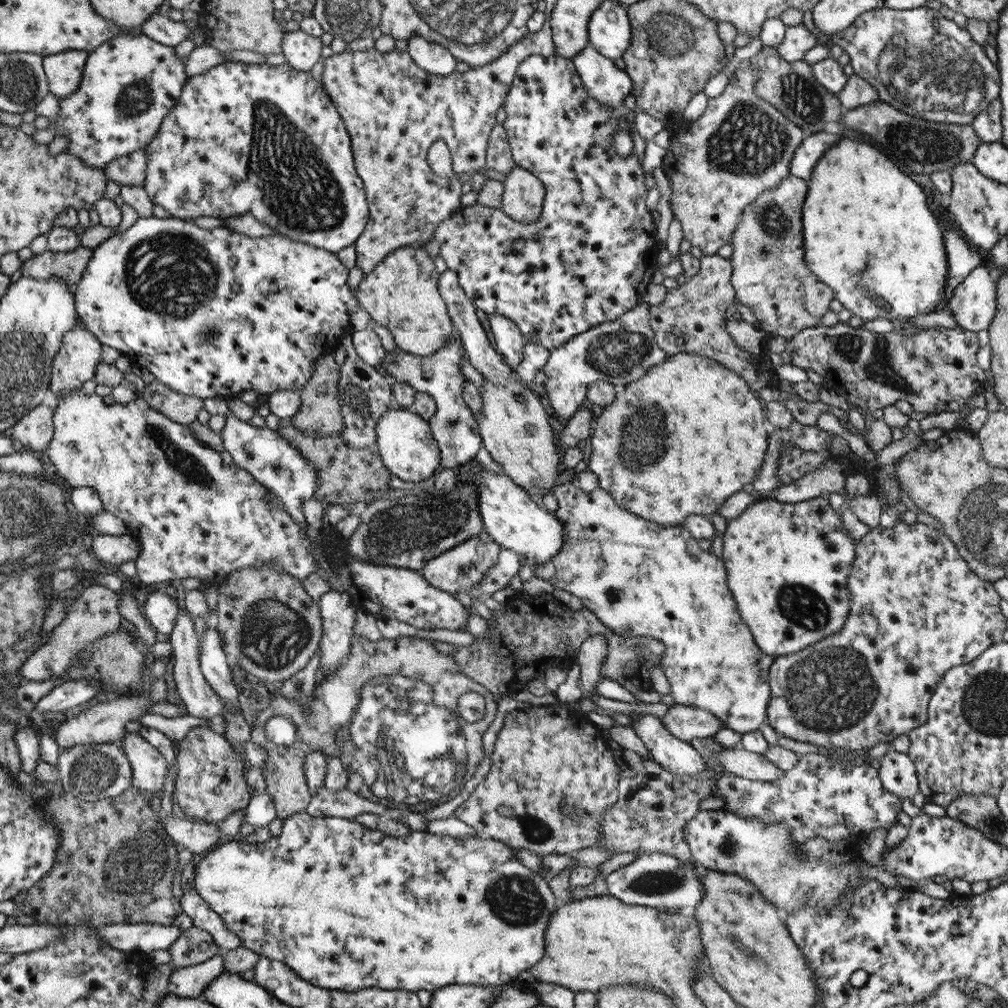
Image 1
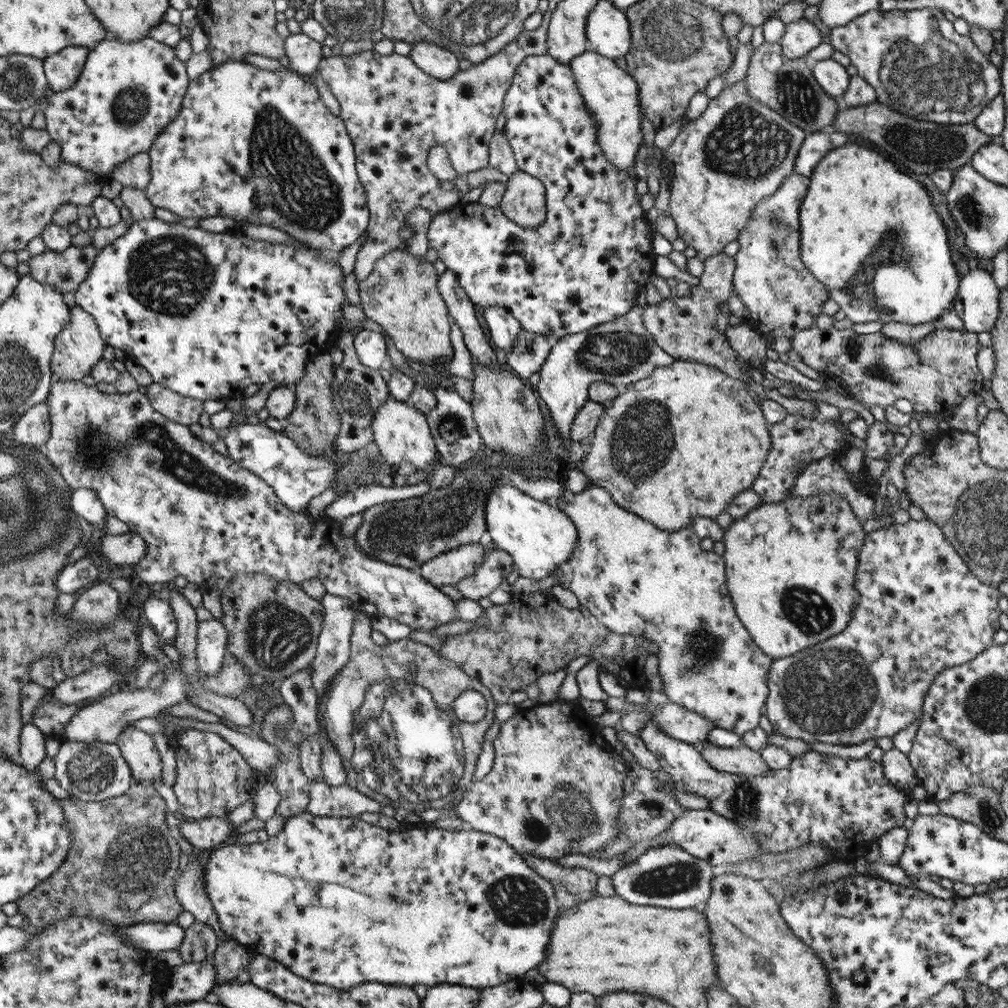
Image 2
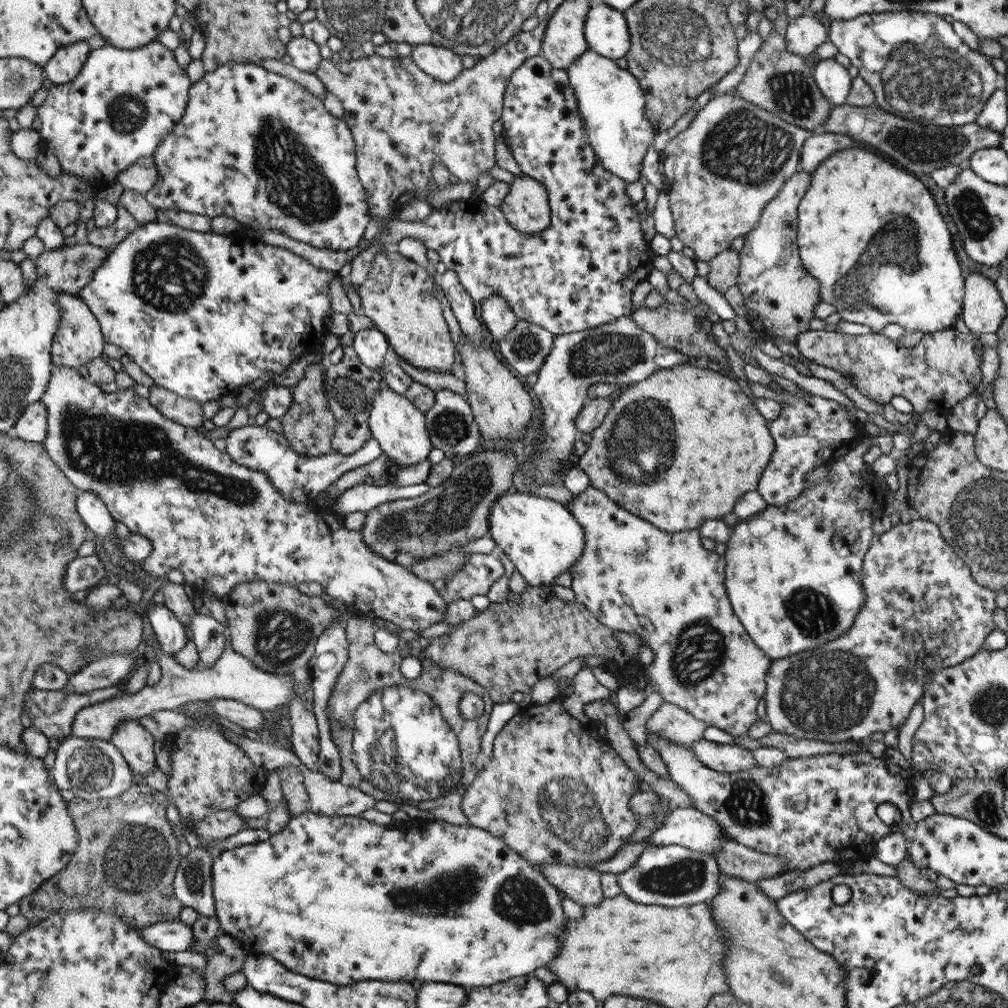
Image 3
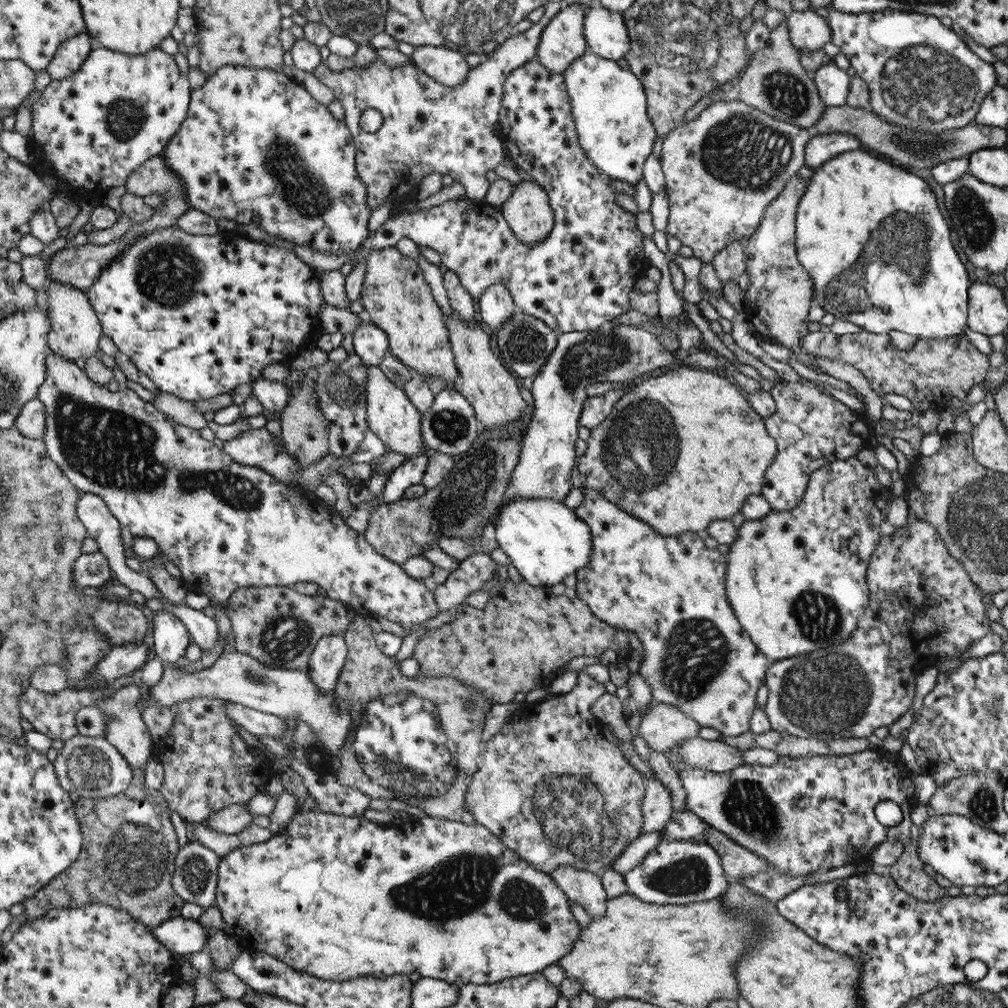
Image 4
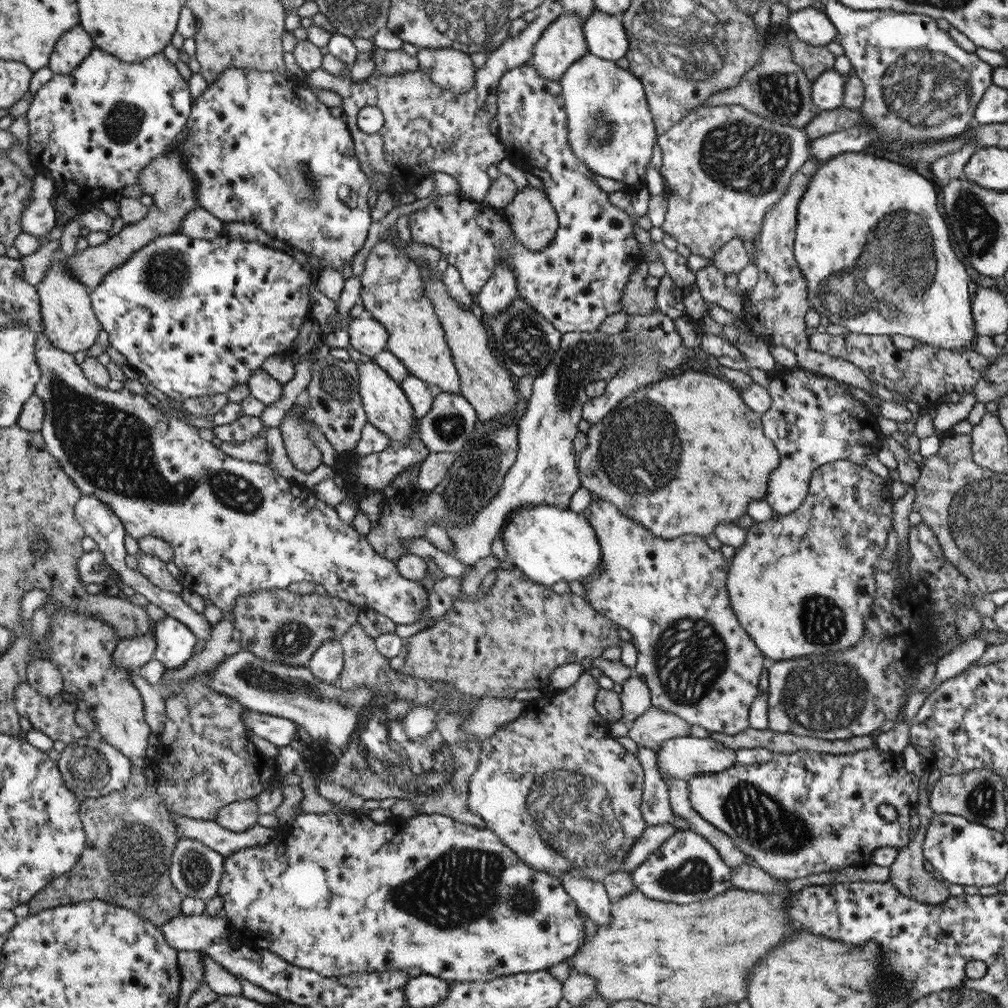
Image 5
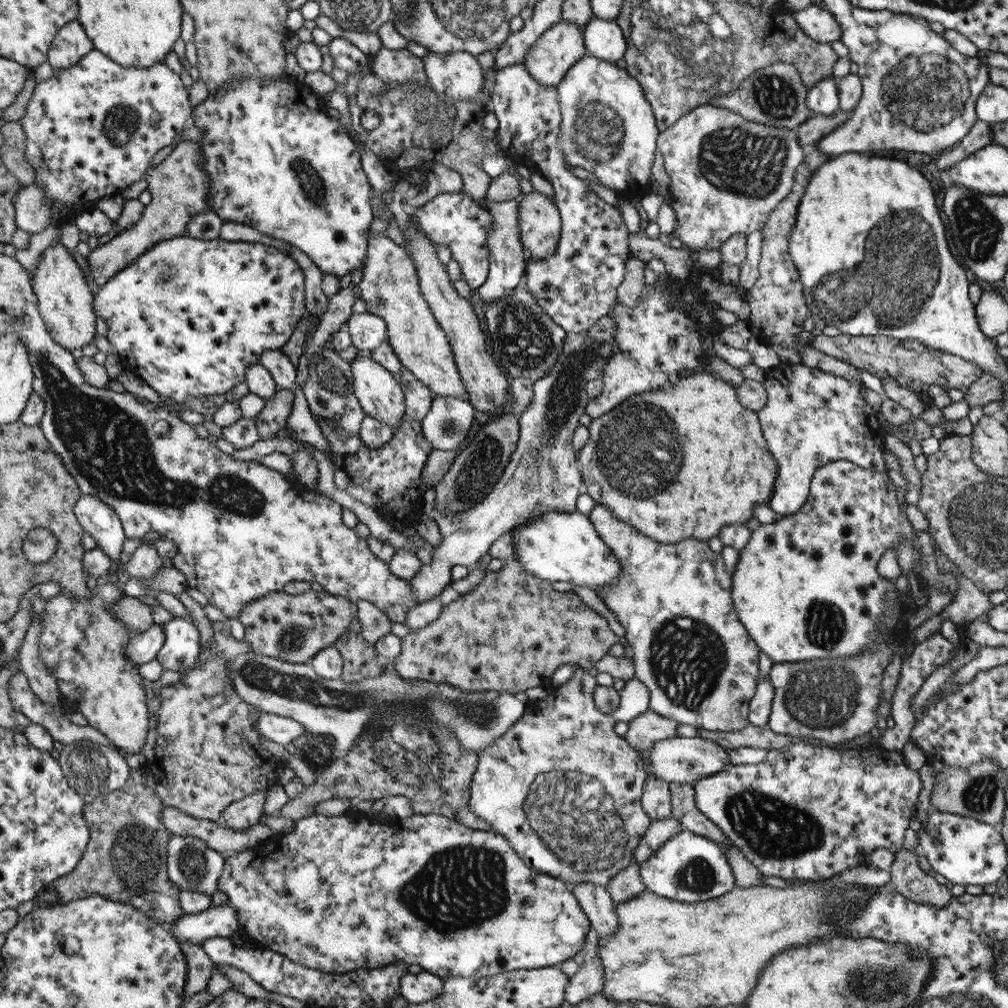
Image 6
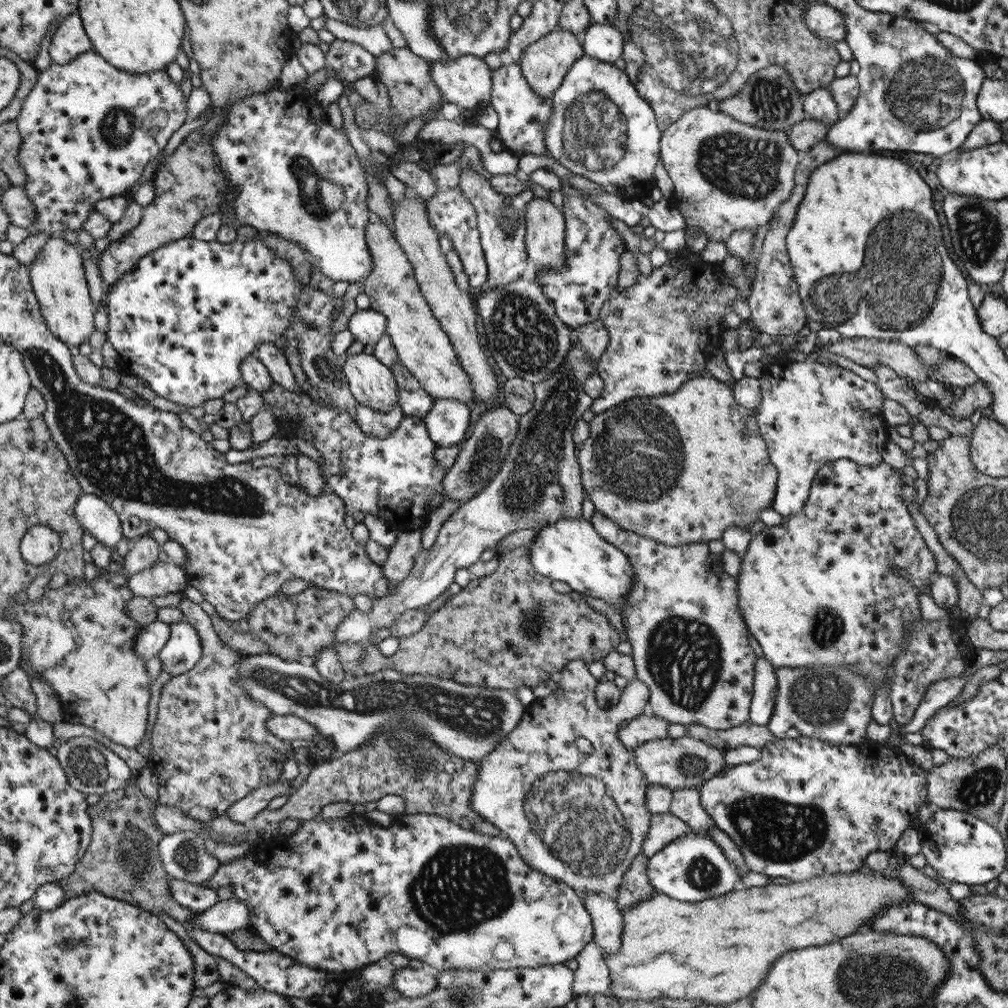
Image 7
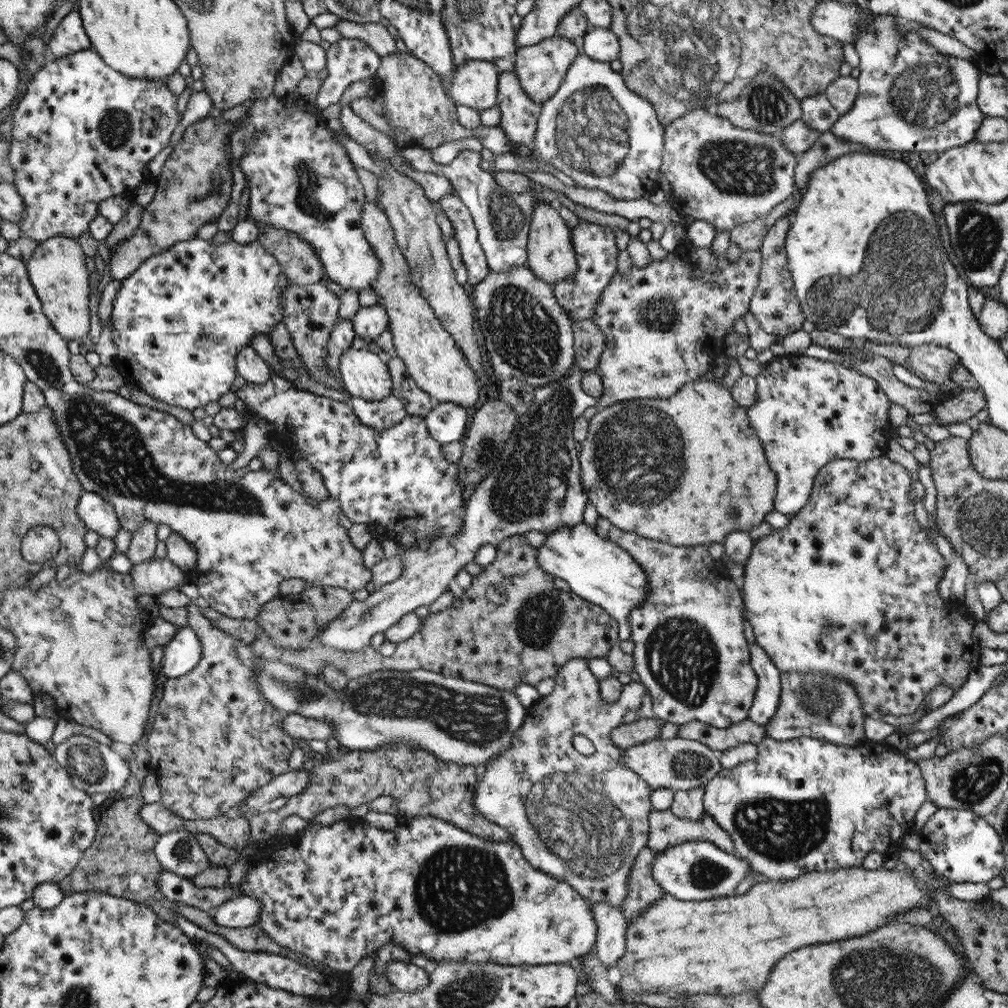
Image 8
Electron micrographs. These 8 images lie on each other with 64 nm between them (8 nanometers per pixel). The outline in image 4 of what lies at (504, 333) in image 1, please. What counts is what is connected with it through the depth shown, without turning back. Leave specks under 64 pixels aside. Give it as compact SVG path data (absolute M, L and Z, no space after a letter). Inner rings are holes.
M503 282L490 284L479 297L482 320L488 323L492 330L498 331L503 324L512 318L518 309L513 301L513 295Z

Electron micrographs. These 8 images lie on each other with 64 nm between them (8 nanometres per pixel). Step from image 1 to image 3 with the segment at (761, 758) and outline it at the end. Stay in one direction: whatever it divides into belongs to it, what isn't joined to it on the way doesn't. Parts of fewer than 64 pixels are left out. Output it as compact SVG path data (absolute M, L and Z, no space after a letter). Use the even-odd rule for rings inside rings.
M703 738L688 747L700 762L718 772L735 773L739 770L750 770L758 765L750 749L736 744L719 745Z

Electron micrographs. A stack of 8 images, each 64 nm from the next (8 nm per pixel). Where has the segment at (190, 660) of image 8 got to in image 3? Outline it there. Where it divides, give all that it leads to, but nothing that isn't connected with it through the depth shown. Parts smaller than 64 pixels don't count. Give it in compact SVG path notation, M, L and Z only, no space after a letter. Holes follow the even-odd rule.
M150 603L147 608L148 622L152 625L154 636L158 640L159 649L170 660L174 652L178 652L188 643L185 628L173 612L164 604Z

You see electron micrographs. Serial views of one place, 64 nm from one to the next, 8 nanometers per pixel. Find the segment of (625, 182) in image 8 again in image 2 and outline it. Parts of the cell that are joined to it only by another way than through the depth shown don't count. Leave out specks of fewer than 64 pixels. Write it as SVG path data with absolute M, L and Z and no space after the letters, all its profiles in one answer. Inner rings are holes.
M591 48L575 56L569 65L572 67L575 83L580 94L595 118L597 143L603 155L619 171L634 169L634 161L644 135L640 126L641 110L639 107L638 85L630 73L622 71L614 60L606 58Z

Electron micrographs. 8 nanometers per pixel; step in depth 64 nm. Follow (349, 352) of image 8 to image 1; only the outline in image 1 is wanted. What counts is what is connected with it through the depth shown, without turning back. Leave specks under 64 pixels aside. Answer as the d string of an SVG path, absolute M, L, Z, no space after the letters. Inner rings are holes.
M394 407L378 418L377 442L374 447L385 464L385 468L400 480L420 484L428 480L441 468L441 452L431 433L428 421L410 410Z

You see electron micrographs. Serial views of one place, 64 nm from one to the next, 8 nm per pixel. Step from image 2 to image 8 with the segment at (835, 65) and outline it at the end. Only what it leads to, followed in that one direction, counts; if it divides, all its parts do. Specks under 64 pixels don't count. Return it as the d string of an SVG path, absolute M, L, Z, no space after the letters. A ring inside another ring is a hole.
M825 92L803 98L800 104L801 119L821 134L831 131L833 124L839 119L839 112L832 106Z

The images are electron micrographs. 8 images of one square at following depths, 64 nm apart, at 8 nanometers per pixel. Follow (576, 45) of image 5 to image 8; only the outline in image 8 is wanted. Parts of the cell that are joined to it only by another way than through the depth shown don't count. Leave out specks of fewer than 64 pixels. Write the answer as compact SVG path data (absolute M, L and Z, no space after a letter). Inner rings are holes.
M558 34L542 40L538 44L522 47L514 54L515 71L523 91L534 102L546 102L558 89L564 75L579 55L580 50L574 41Z

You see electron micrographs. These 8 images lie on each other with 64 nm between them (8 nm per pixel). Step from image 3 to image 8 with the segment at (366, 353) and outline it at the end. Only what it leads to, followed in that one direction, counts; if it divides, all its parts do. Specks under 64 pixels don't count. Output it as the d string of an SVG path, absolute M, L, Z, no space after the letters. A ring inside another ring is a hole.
M376 304L372 307L361 307L351 318L351 323L356 336L365 341L375 341L389 328L389 316L383 306Z

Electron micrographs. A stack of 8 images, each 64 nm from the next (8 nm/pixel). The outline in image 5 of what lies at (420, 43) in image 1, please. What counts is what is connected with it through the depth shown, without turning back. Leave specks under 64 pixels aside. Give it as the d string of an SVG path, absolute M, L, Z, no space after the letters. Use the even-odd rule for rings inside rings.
M420 48L415 57L419 68L439 87L454 93L465 93L473 87L476 67L470 54L451 48Z

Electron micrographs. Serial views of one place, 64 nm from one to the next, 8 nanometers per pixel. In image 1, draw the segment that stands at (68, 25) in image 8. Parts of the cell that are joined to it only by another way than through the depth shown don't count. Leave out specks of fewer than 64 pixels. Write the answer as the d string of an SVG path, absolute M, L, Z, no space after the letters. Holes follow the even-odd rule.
M66 50L45 58L46 76L49 76L50 92L56 98L73 95L84 78L87 50Z

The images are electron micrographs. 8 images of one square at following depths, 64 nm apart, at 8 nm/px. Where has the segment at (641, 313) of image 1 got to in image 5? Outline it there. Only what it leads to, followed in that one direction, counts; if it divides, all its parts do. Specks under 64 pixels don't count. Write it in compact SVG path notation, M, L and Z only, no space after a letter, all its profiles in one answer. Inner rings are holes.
M602 329L591 332L564 333L560 344L560 350L554 355L552 364L542 372L542 376L534 379L532 396L527 401L526 413L519 420L519 449L512 468L504 477L502 487L498 494L465 526L445 526L449 536L456 542L456 551L450 552L463 565L472 566L480 558L487 556L496 557L492 552L492 540L500 536L502 527L509 516L518 509L534 505L550 505L569 509L572 495L581 487L580 475L578 475L577 457L573 440L576 438L578 422L583 419L582 410L589 397L585 391L586 385L597 378L612 378L618 369L628 365L632 361L632 350L624 342L624 336L617 332L612 336L604 334Z

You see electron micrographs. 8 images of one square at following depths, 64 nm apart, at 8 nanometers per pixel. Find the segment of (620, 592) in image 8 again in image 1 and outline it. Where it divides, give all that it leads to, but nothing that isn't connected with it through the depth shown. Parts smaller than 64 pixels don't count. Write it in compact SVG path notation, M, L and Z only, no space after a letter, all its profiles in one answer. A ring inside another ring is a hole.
M474 458L454 470L457 474L461 471L466 472L474 480L483 528L502 549L510 549L526 558L525 564L520 565L517 574L521 581L530 580L535 575L535 568L549 561L561 549L565 535L562 523L554 513L550 513L540 502L532 499L527 490L517 486L508 476L502 473L490 475L490 472L480 465Z

